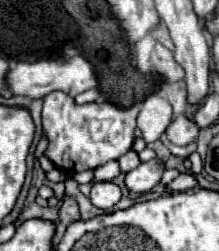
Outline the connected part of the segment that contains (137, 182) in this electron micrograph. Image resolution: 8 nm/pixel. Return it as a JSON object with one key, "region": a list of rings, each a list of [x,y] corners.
{"region":[[[151,159],[125,175],[125,187],[131,193],[147,193],[155,185],[159,185],[161,175],[163,175],[163,163],[159,159]]]}

